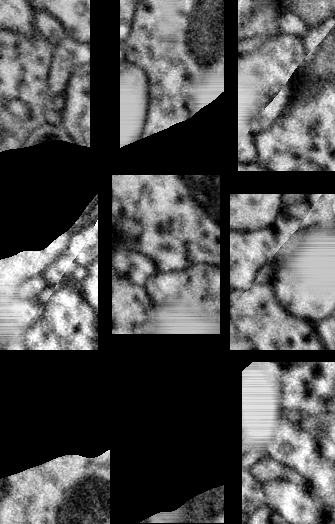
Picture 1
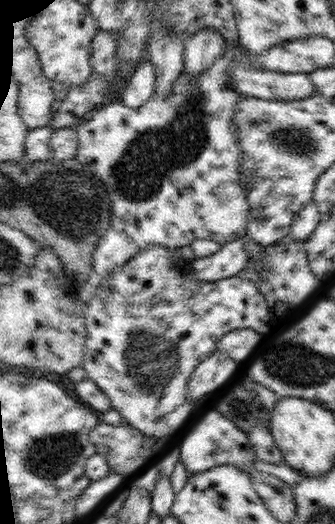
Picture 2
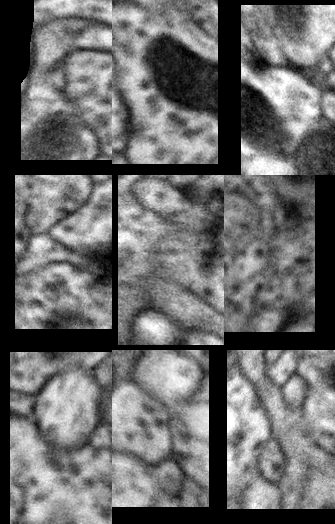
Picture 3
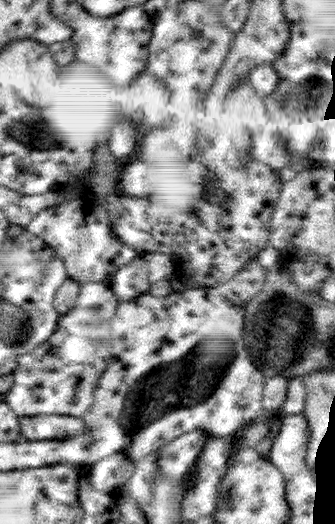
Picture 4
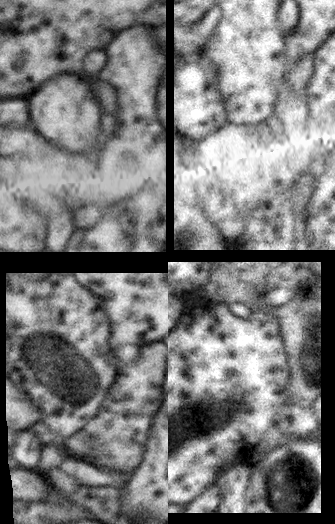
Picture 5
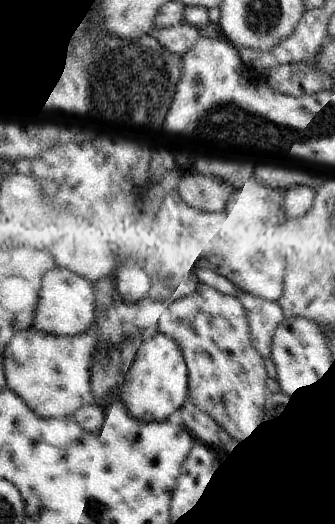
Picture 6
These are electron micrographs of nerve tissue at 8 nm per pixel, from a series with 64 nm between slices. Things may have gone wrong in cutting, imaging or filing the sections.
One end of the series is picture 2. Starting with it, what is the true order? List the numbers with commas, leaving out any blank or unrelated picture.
2, 4, 3, 6, 1, 5

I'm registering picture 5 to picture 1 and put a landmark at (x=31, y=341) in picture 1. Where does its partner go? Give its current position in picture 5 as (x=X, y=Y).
(x=278, y=376)

